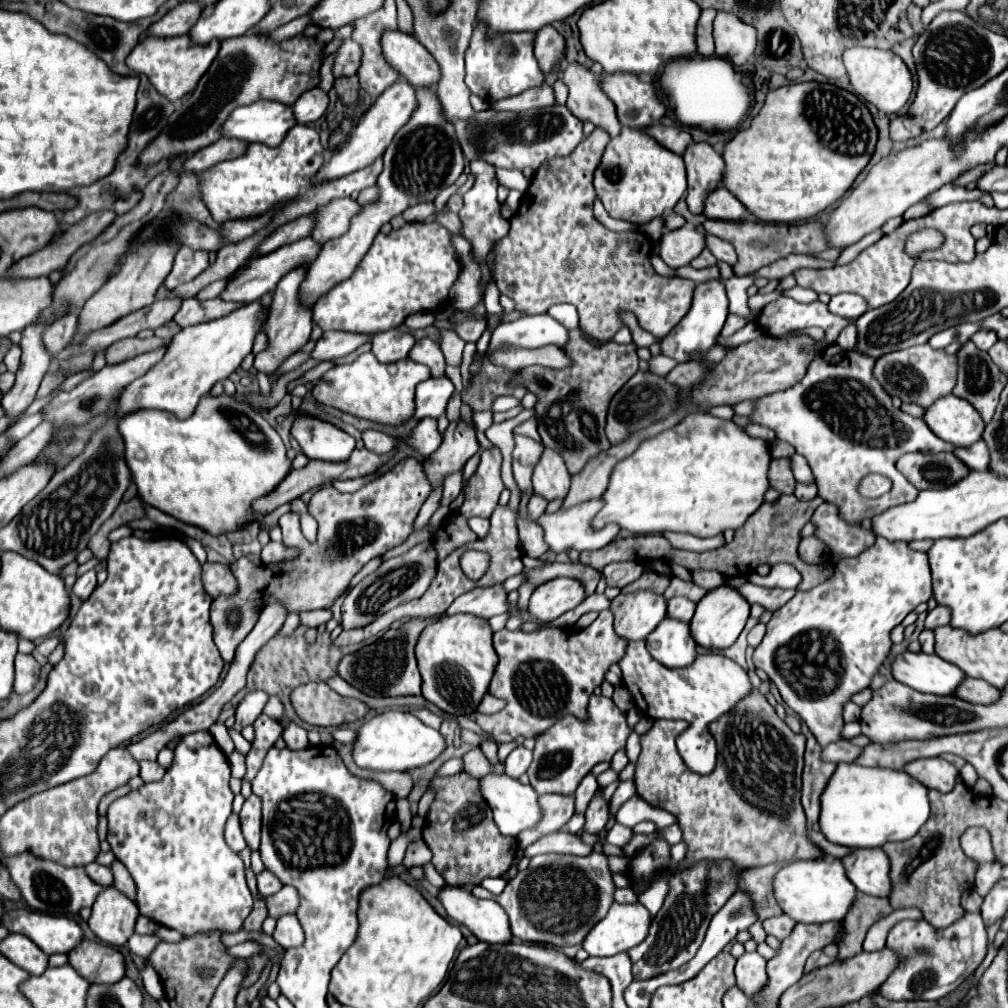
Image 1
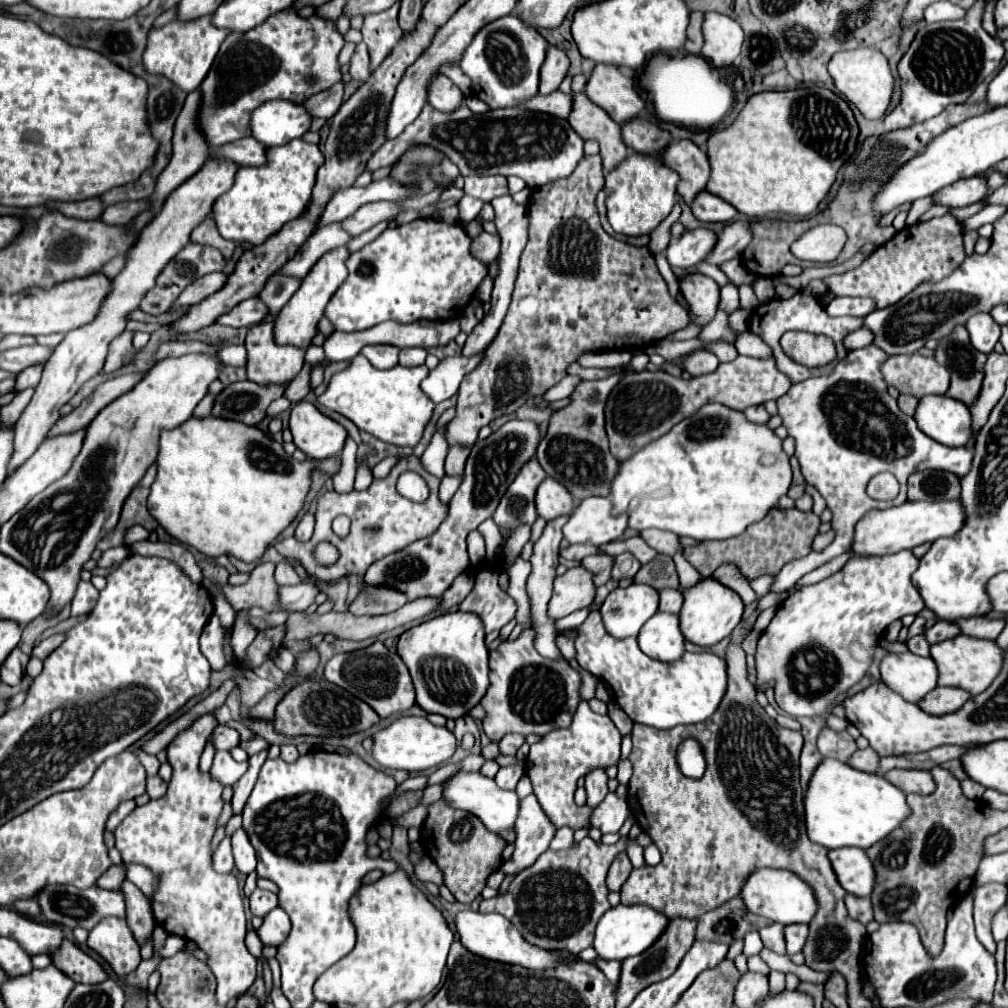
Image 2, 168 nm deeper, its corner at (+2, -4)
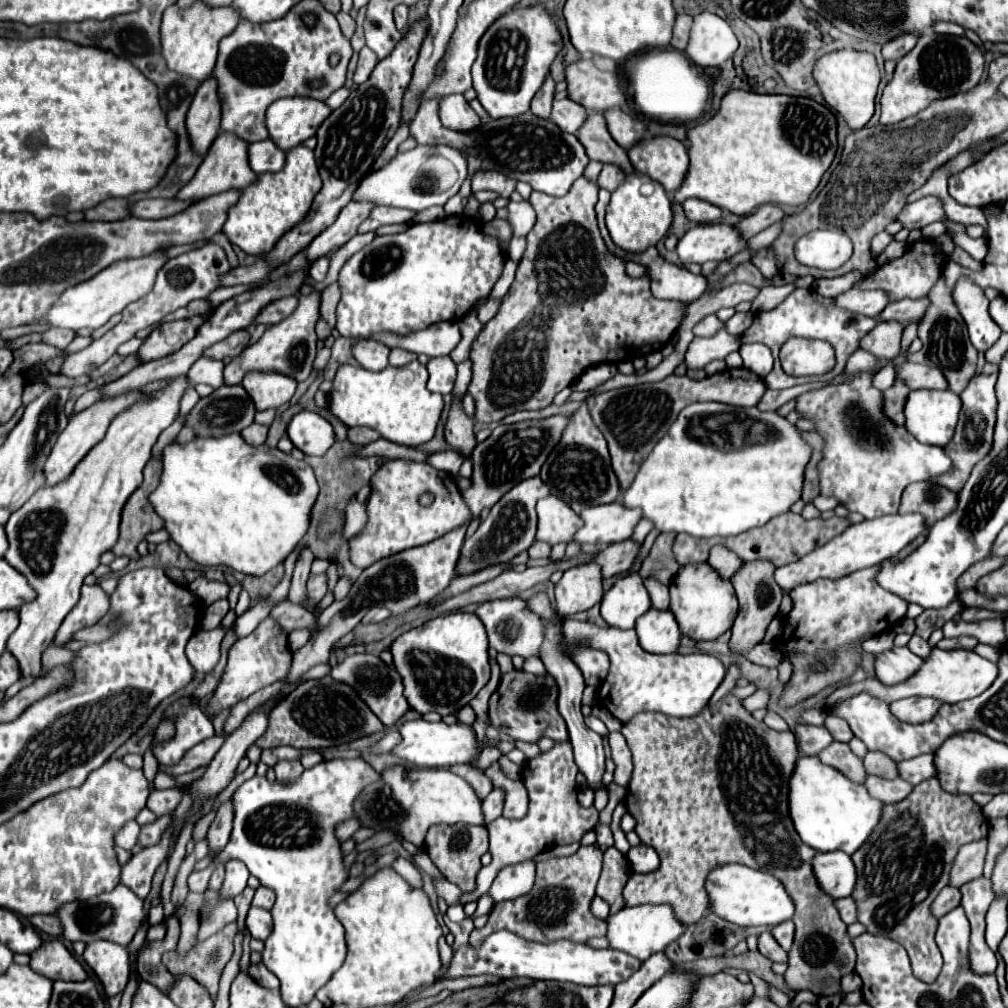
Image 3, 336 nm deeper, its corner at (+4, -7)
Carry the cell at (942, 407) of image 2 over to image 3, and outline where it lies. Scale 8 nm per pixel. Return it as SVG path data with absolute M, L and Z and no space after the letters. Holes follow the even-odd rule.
M950 389L910 391L904 405L906 429L920 443L946 447L954 435L960 407L960 397Z

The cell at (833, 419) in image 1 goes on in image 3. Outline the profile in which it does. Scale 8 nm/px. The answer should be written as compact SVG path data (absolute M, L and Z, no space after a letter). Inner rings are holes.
M858 349L846 365L846 371L854 373L858 377L854 377L852 381L842 383L842 385L828 385L824 389L804 393L798 397L798 405L796 405L796 409L802 415L806 415L806 419L816 423L816 431L826 441L824 459L820 463L820 493L834 495L840 501L840 505L844 505L848 511L862 513L866 519L896 513L898 505L900 505L900 495L906 489L906 485L942 475L952 469L952 461L946 457L942 447L924 445L924 443L916 441L904 427L894 425L882 413L882 391L878 391L870 385L872 375L874 375L874 373L870 373L870 369L874 369L876 361L878 361L878 357L870 355L864 349Z

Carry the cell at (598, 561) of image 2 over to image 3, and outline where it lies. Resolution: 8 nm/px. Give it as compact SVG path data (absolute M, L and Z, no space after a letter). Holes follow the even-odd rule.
M632 539L608 545L598 557L596 563L602 565L602 575L612 577L618 573L626 573L634 567L636 559L640 555L640 543L634 543Z

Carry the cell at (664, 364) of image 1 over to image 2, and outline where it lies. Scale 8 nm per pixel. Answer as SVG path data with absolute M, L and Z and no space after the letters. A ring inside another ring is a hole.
M706 350L688 352L680 358L680 362L682 362L682 370L686 370L690 376L710 374L718 368L718 358L712 352L706 352Z

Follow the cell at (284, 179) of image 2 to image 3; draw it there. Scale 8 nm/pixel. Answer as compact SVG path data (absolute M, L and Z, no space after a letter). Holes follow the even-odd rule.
M298 145L288 151L286 165L280 173L264 173L258 177L256 183L242 189L240 201L236 207L230 209L222 233L232 245L238 245L244 253L262 257L270 253L270 249L284 233L288 233L308 215L314 195L320 191L320 187L322 181L318 175L314 153L308 147Z

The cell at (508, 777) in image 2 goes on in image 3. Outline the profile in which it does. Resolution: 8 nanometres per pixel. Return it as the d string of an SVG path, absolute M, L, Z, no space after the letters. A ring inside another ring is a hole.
M494 789L484 801L484 825L490 825L494 819L498 819L502 815L502 805L504 805L504 793L500 789Z

